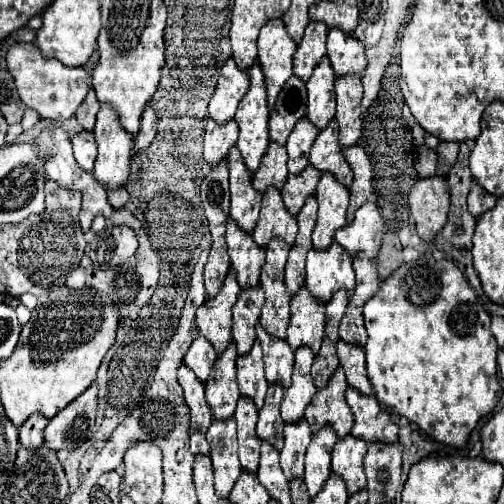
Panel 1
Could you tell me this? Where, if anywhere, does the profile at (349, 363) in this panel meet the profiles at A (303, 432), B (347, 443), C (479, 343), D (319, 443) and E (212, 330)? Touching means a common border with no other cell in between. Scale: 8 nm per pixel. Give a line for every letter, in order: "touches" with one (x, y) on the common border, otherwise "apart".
A: apart
B: apart
C: touches (366, 372)
D: apart
E: apart

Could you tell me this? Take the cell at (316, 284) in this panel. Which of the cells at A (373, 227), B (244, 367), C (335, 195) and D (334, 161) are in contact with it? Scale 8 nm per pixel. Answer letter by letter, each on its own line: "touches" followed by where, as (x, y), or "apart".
A: touches (343, 248)
B: apart
C: touches (323, 248)
D: apart

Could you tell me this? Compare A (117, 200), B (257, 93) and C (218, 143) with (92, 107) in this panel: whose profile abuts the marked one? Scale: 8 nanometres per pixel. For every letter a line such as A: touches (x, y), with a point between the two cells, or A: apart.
A: apart
B: apart
C: apart

